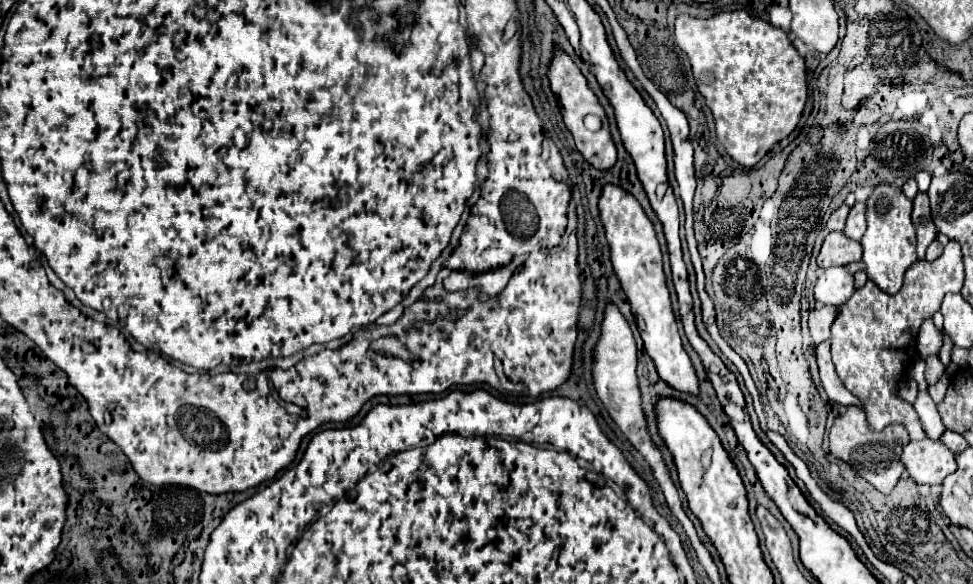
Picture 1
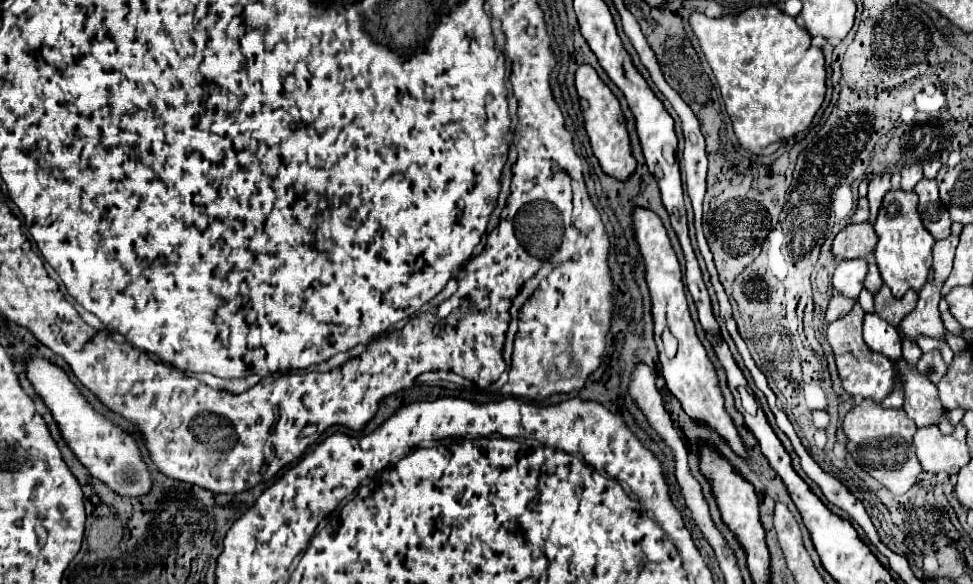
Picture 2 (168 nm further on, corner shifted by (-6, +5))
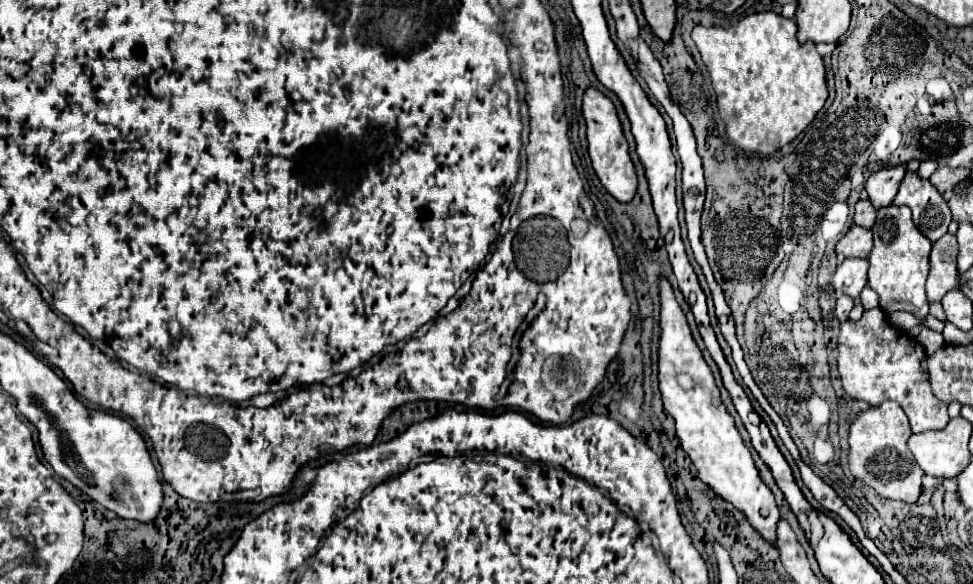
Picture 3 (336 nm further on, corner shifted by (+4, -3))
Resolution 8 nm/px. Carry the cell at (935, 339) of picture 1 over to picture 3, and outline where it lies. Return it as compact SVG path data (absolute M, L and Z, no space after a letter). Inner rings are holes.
M916 173L906 175L900 183L898 195L894 197L894 203L908 205L912 209L914 225L932 243L936 243L942 235L946 235L948 225L952 221L950 209L928 179L920 179Z

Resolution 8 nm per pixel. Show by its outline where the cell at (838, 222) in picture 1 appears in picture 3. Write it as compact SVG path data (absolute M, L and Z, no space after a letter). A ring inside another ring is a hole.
M858 201L854 207L854 225L862 225L862 227L872 227L876 219L876 209L870 205L870 201Z

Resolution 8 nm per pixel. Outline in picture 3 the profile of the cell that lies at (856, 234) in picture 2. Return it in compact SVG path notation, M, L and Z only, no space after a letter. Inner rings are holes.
M852 225L850 231L836 245L836 255L840 259L846 259L846 257L866 259L870 251L872 251L872 231L858 225Z

